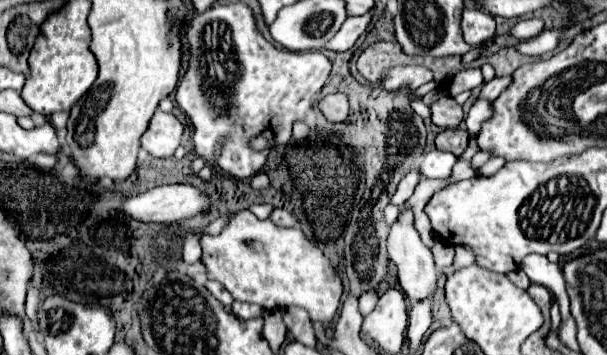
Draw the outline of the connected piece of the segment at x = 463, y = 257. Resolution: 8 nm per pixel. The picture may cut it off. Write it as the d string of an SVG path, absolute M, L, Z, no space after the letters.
M455 248L455 262L449 268L445 268L443 273L445 276L448 276L461 269L461 266L469 266L473 262L475 262L473 252L467 252L467 248Z

